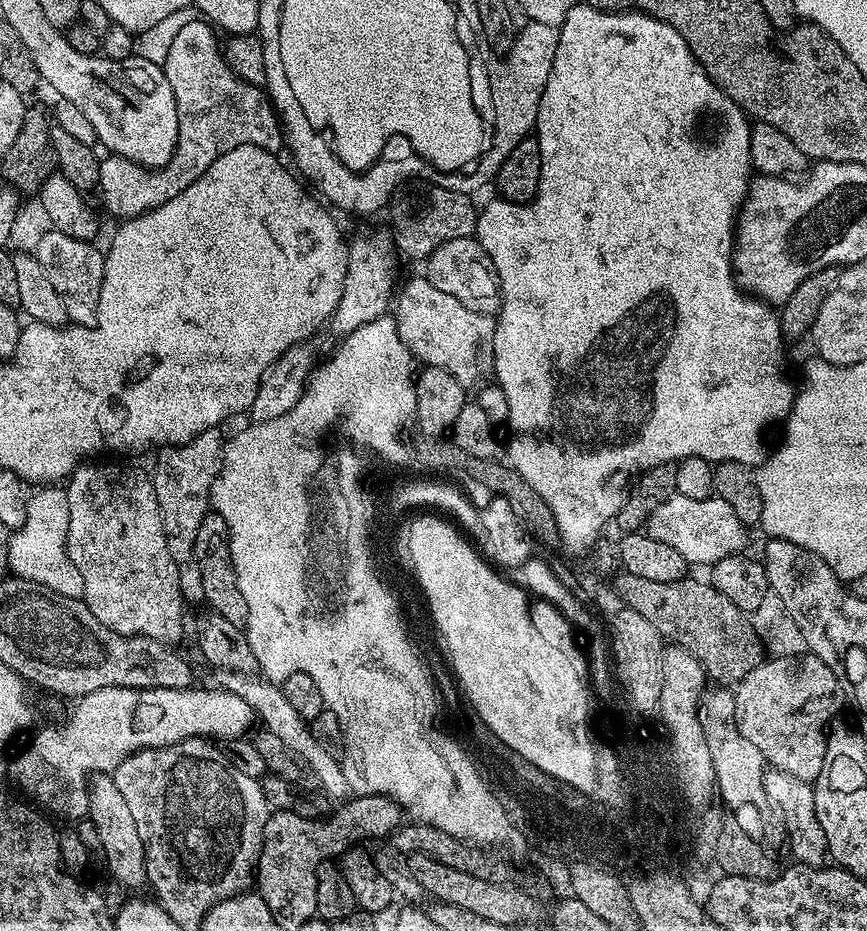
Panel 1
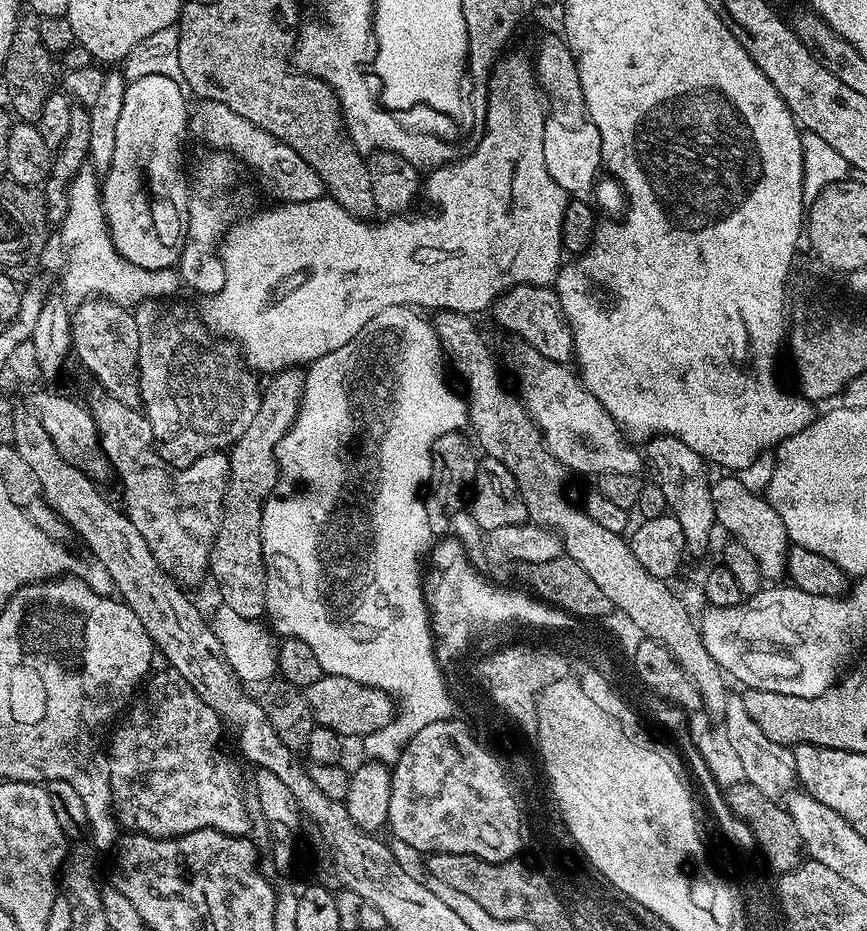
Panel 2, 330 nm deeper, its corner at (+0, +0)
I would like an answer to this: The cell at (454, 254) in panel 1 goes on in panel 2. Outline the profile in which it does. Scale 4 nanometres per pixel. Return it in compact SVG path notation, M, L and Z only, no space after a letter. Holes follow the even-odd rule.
M519 284L497 296L490 315L508 332L513 332L523 343L534 346L538 354L562 365L573 359L572 331L564 321L564 311L556 297L556 289L543 284Z

